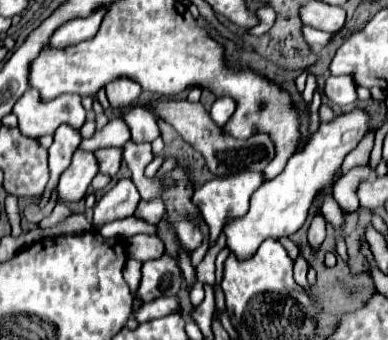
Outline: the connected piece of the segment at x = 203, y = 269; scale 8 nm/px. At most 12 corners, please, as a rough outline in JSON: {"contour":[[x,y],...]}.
{"contour":[[226,235],[208,249],[196,267],[198,281],[213,289],[216,282],[215,259]]}

